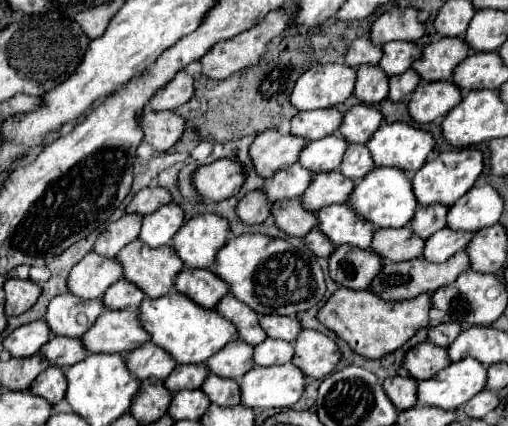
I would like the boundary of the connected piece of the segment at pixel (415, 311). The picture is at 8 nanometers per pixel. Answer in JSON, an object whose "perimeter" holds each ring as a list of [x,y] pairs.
{"perimeter":[[[338,288],[328,298],[328,302],[318,310],[316,318],[338,338],[348,342],[352,352],[374,360],[392,354],[408,338],[412,338],[418,328],[428,326],[428,310],[430,310],[430,298],[426,294],[420,294],[418,298],[404,302],[384,302],[368,290]]]}

